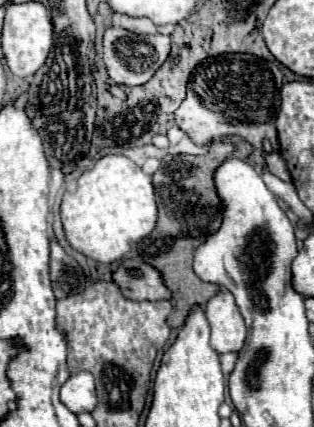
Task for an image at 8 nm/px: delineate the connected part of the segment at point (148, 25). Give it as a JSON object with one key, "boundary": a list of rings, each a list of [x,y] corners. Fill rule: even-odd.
{"boundary":[[[119,16],[121,28],[135,32],[135,34],[155,34],[157,26],[149,18],[131,18],[131,16]]]}

